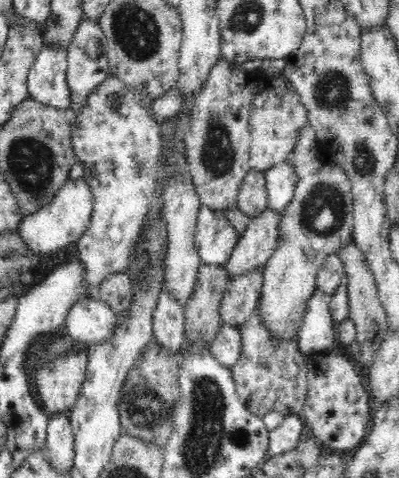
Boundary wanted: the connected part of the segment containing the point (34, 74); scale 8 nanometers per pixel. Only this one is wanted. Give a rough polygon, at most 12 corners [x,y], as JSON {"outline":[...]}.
{"outline":[[45,43],[28,72],[28,94],[71,106],[68,49]]}

